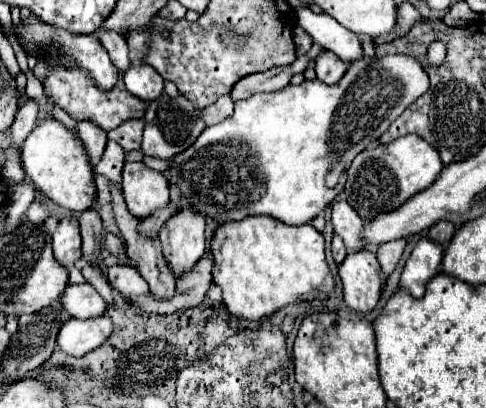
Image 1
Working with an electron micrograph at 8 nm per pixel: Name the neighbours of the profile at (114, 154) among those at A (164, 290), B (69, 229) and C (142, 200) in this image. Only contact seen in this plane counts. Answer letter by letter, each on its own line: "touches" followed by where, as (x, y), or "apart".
A: touches (114, 182)
B: apart
C: touches (121, 173)

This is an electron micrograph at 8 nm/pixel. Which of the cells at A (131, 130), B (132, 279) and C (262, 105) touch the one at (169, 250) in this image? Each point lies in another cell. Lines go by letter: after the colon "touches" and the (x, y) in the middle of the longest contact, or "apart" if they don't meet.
A: apart
B: apart
C: touches (197, 211)

